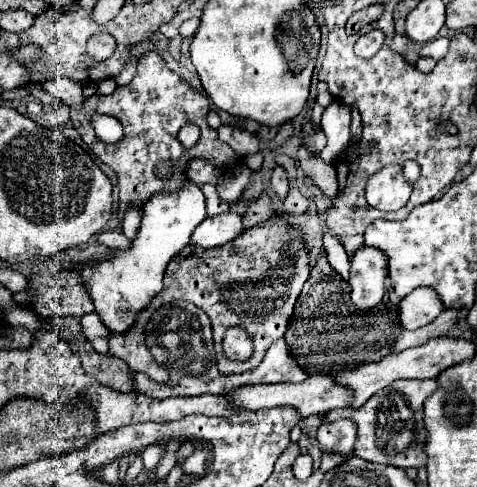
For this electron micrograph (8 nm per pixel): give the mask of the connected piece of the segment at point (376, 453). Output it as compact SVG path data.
M394 380L384 390L376 392L362 408L338 408L326 414L328 422L350 418L358 424L358 436L354 454L378 464L390 464L396 468L420 468L424 466L424 424L422 404L436 390L434 380Z

